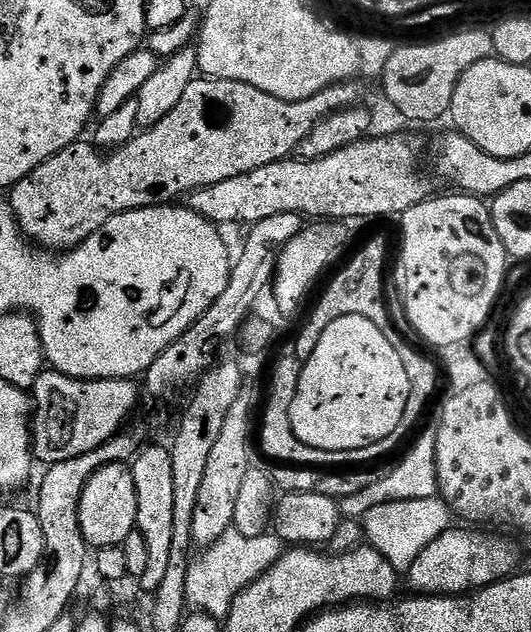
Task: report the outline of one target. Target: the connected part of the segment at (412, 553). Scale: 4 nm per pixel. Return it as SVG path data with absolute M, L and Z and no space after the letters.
M440 496L428 497L422 501L400 501L399 503L383 504L372 508L365 513L363 526L365 525L365 537L368 544L391 567L398 571L408 571L412 565L416 565L420 555L429 545L435 543L450 528L451 510Z

